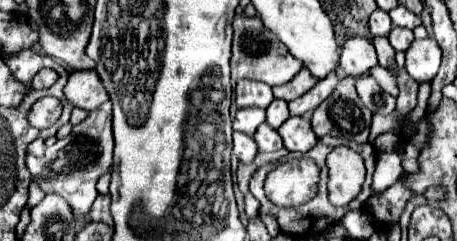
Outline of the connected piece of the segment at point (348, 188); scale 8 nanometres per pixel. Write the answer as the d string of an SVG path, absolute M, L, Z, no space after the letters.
M348 146L334 148L328 158L328 196L334 206L344 206L354 200L364 184L364 160Z

